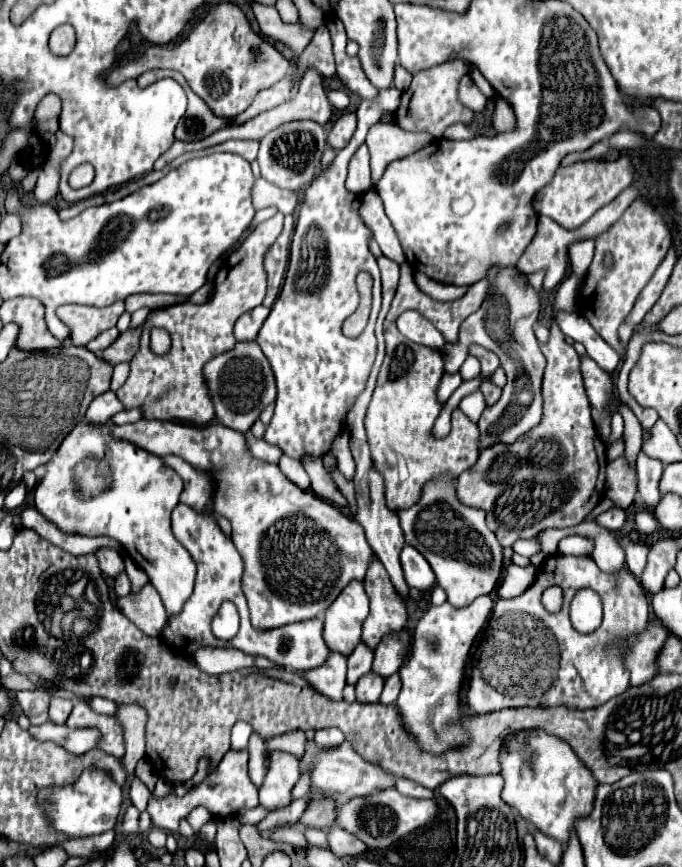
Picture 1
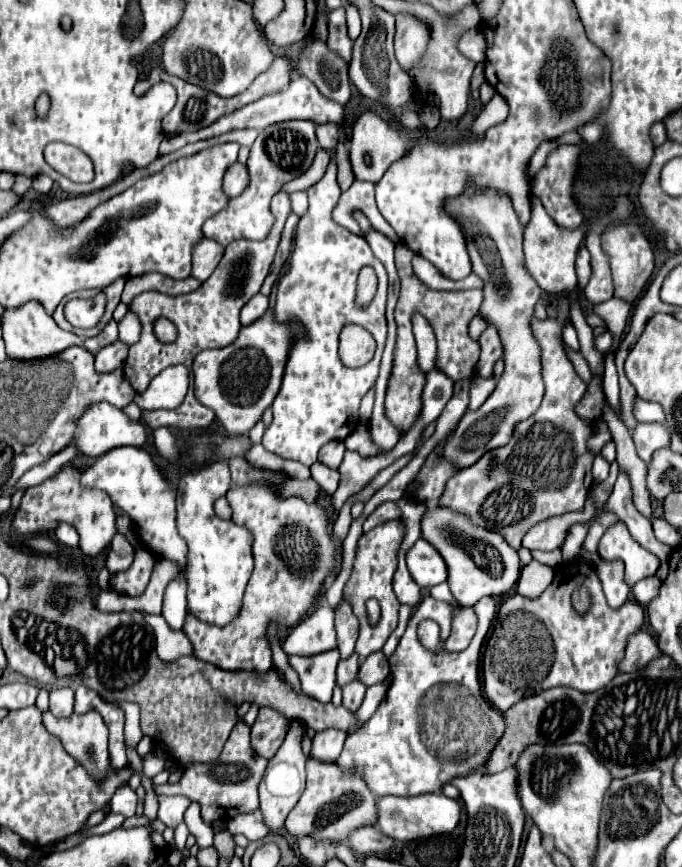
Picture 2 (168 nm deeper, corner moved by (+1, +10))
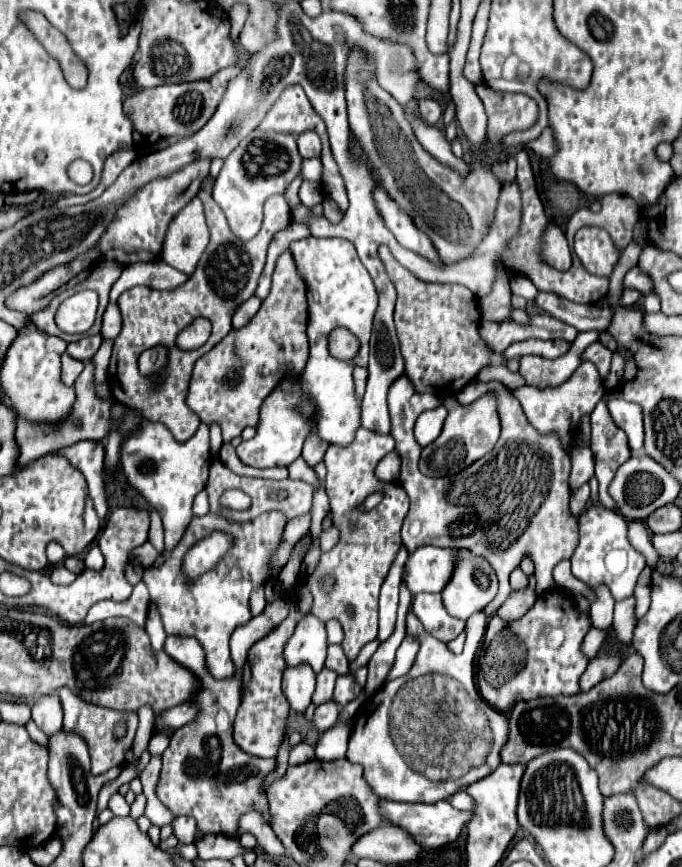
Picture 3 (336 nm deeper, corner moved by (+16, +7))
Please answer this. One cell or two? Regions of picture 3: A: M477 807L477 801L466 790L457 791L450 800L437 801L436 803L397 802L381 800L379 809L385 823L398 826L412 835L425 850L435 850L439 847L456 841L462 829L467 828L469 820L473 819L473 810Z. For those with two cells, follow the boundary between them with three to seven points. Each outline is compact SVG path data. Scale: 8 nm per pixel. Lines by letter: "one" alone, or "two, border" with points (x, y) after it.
A: two, border (449, 800), (456, 808), (472, 810)

